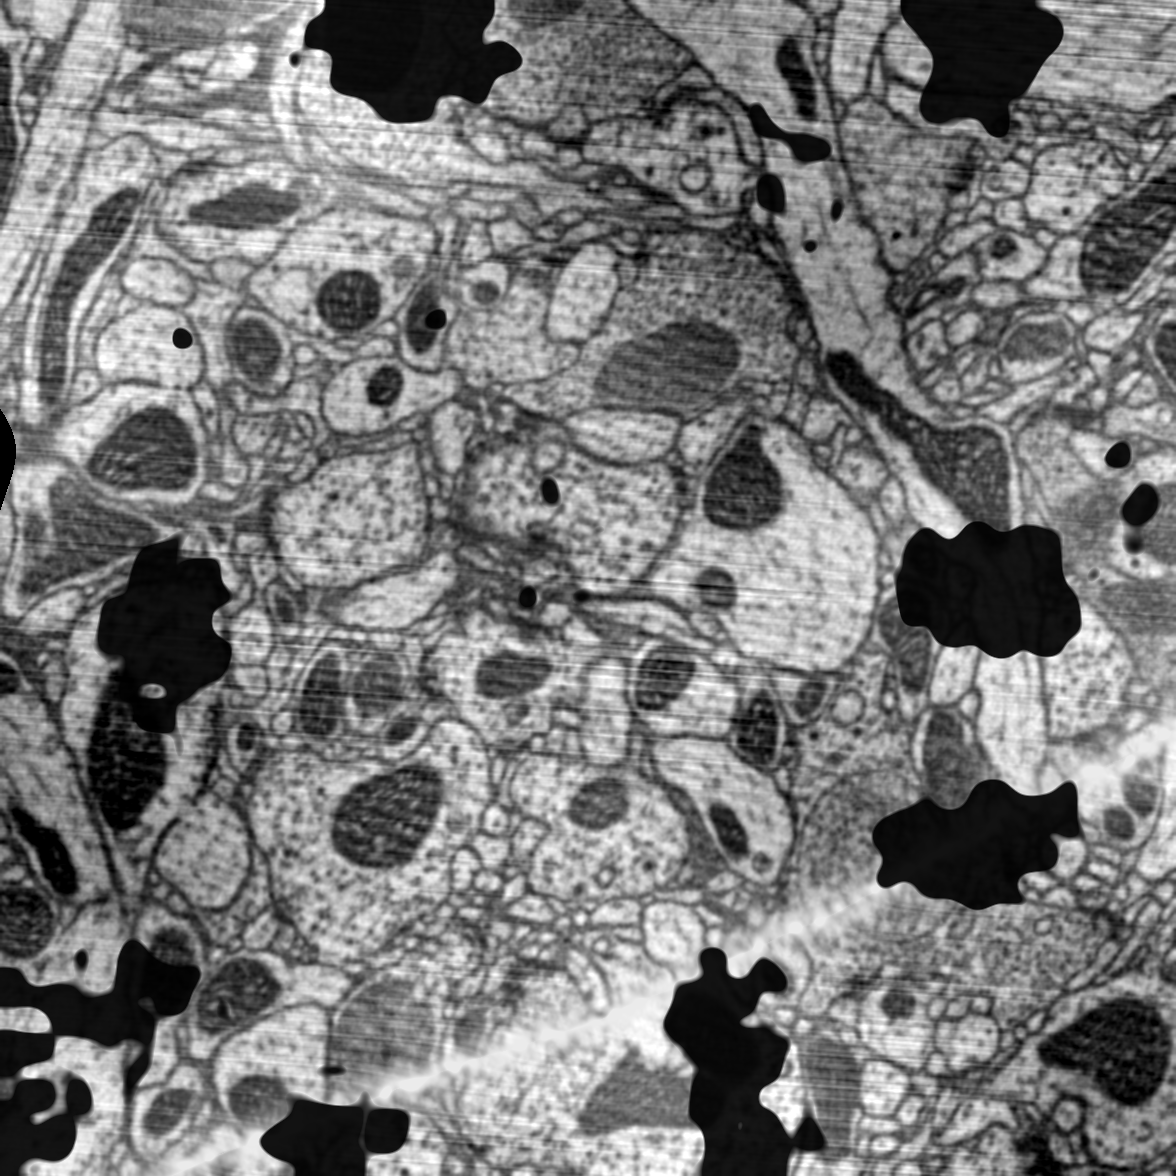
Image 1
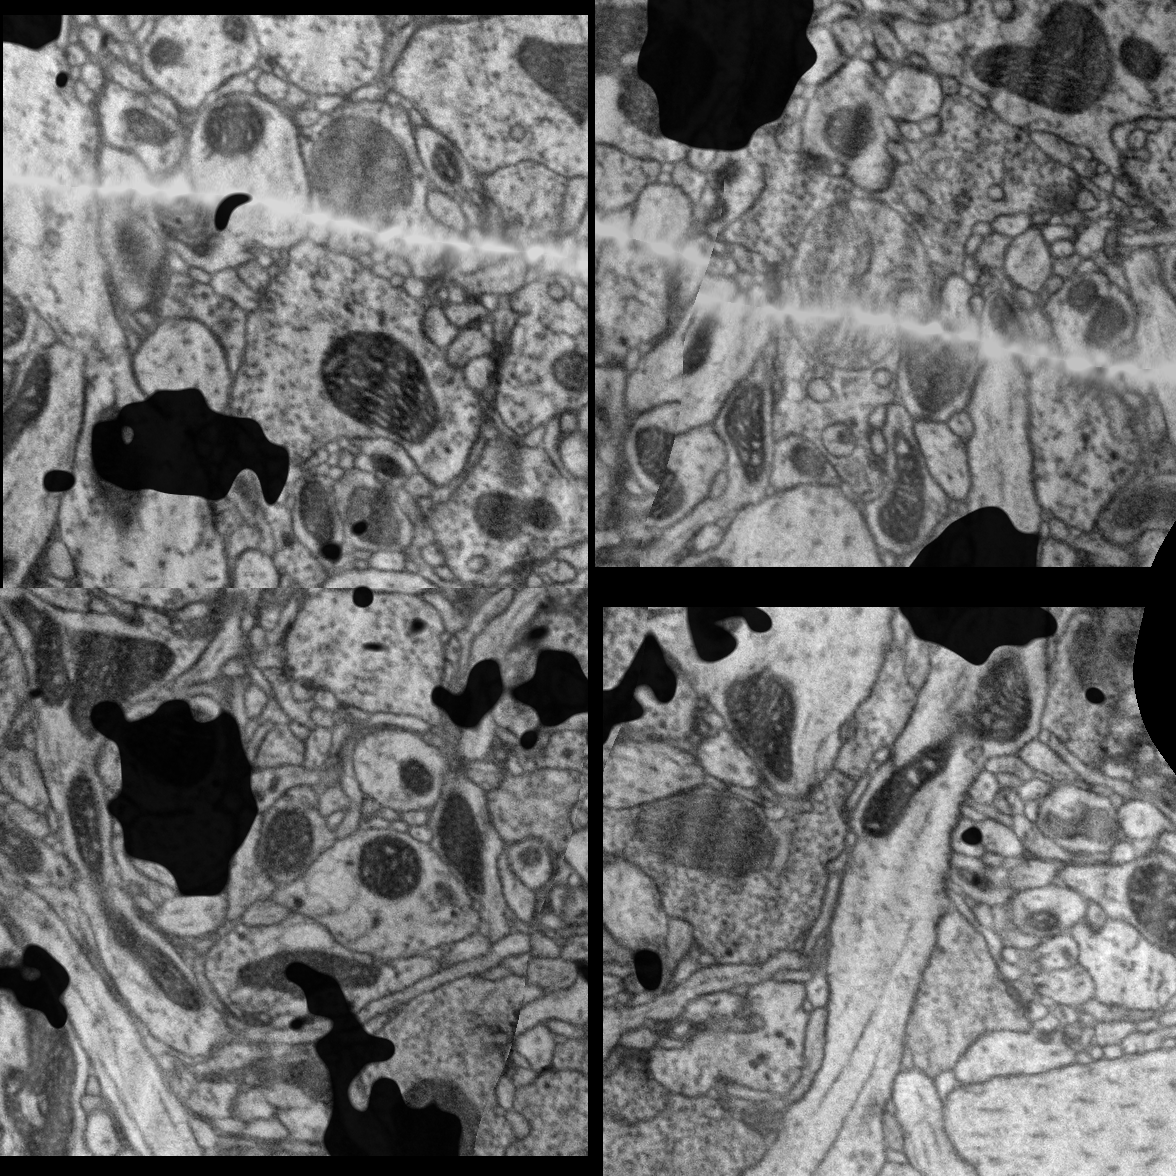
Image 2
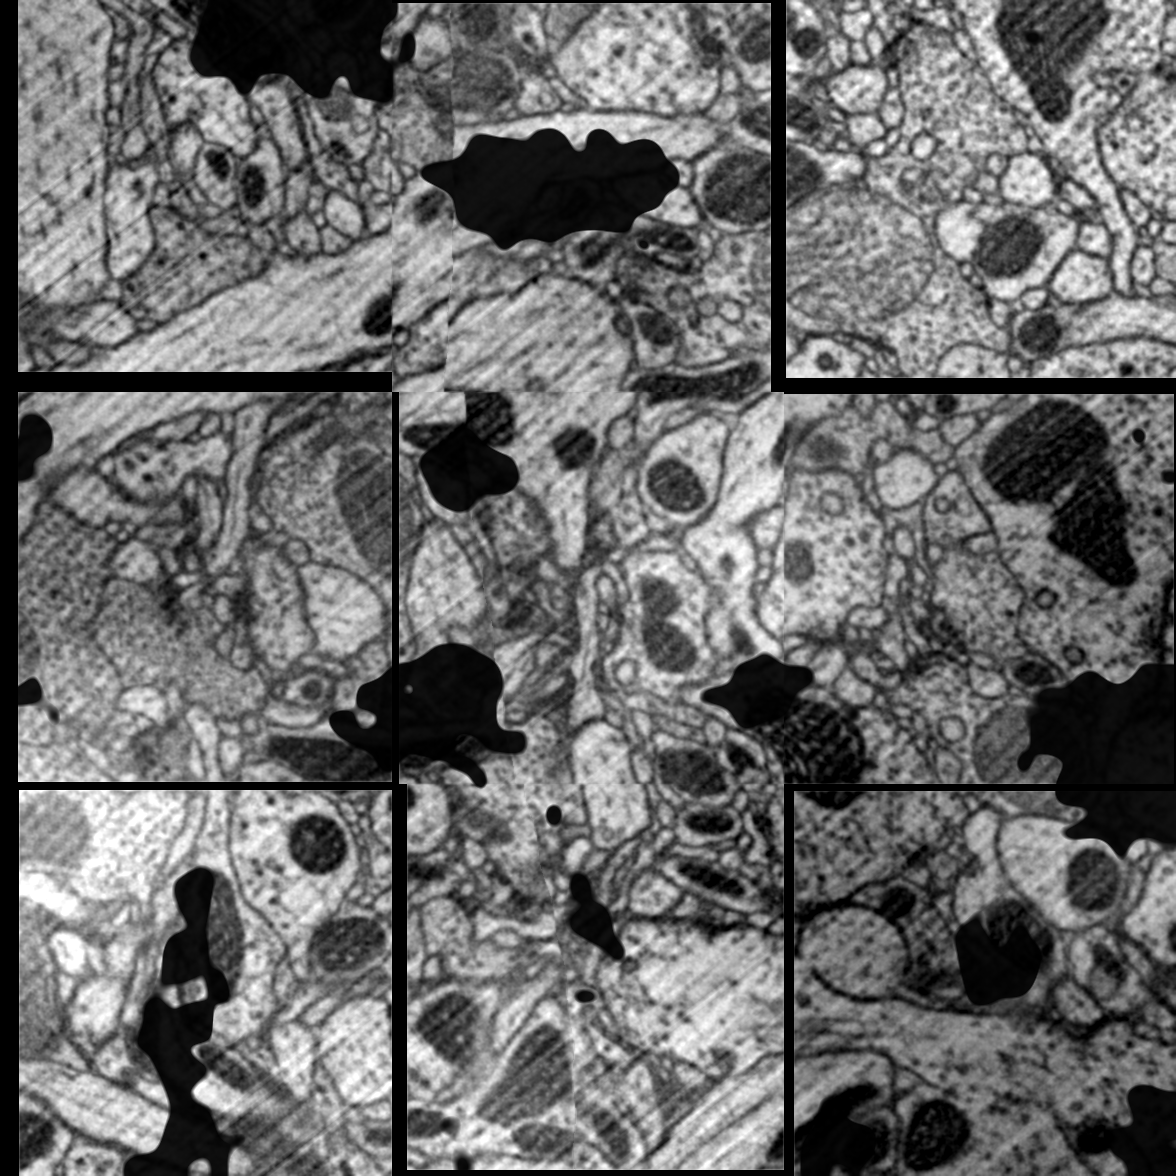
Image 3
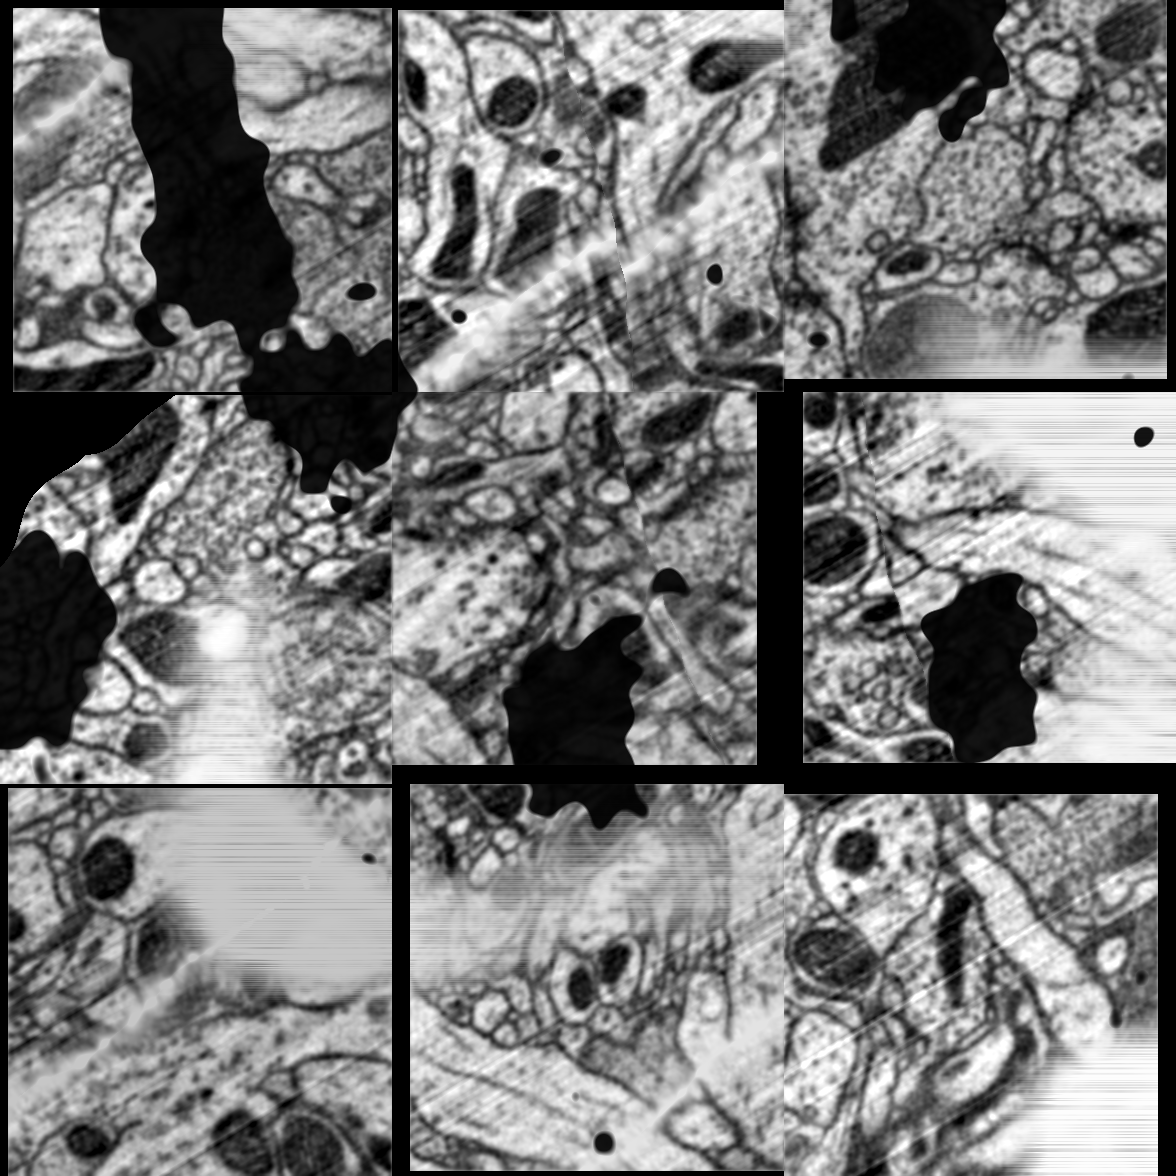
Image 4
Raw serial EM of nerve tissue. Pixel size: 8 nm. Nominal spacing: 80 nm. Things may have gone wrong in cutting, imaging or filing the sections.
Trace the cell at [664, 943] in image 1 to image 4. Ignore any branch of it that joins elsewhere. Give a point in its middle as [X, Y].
[1058, 76]

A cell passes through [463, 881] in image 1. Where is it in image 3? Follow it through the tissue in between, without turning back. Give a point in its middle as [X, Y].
[851, 691]

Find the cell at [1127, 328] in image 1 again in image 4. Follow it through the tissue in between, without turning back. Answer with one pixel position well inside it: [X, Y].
[490, 862]

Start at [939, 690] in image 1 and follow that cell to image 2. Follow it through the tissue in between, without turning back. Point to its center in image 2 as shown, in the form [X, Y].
[944, 454]

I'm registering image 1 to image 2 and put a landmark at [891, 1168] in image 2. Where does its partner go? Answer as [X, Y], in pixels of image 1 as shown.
[813, 16]

